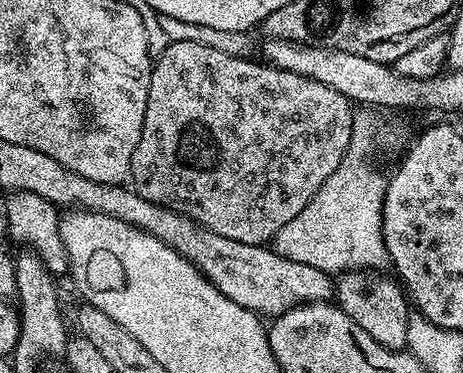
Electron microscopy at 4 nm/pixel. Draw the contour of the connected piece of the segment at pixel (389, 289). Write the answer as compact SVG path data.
M363 269L340 274L335 281L335 301L348 317L355 319L355 323L367 331L367 335L371 335L371 339L375 339L375 343L383 343L383 347L388 349L404 350L407 346L411 302L404 288L392 276L381 276L385 275Z

